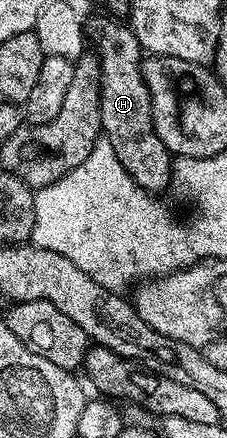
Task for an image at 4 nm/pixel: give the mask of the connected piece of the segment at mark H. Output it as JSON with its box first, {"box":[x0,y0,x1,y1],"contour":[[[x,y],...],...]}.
{"box":[85,16,173,195],"contour":[[[110,16],[95,17],[85,25],[85,33],[95,46],[93,52],[101,67],[101,127],[102,136],[113,143],[113,155],[125,167],[135,182],[152,195],[162,194],[162,189],[173,181],[173,154],[161,143],[153,127],[153,107],[149,87],[143,78],[145,50],[139,45],[137,35],[126,24],[118,25]]]}

